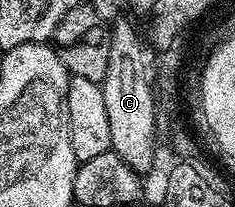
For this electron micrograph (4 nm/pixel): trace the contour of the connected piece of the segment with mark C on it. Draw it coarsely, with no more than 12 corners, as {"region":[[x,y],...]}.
{"region":[[110,24],[102,81],[111,150],[134,171],[155,163],[157,93],[148,44]]}

